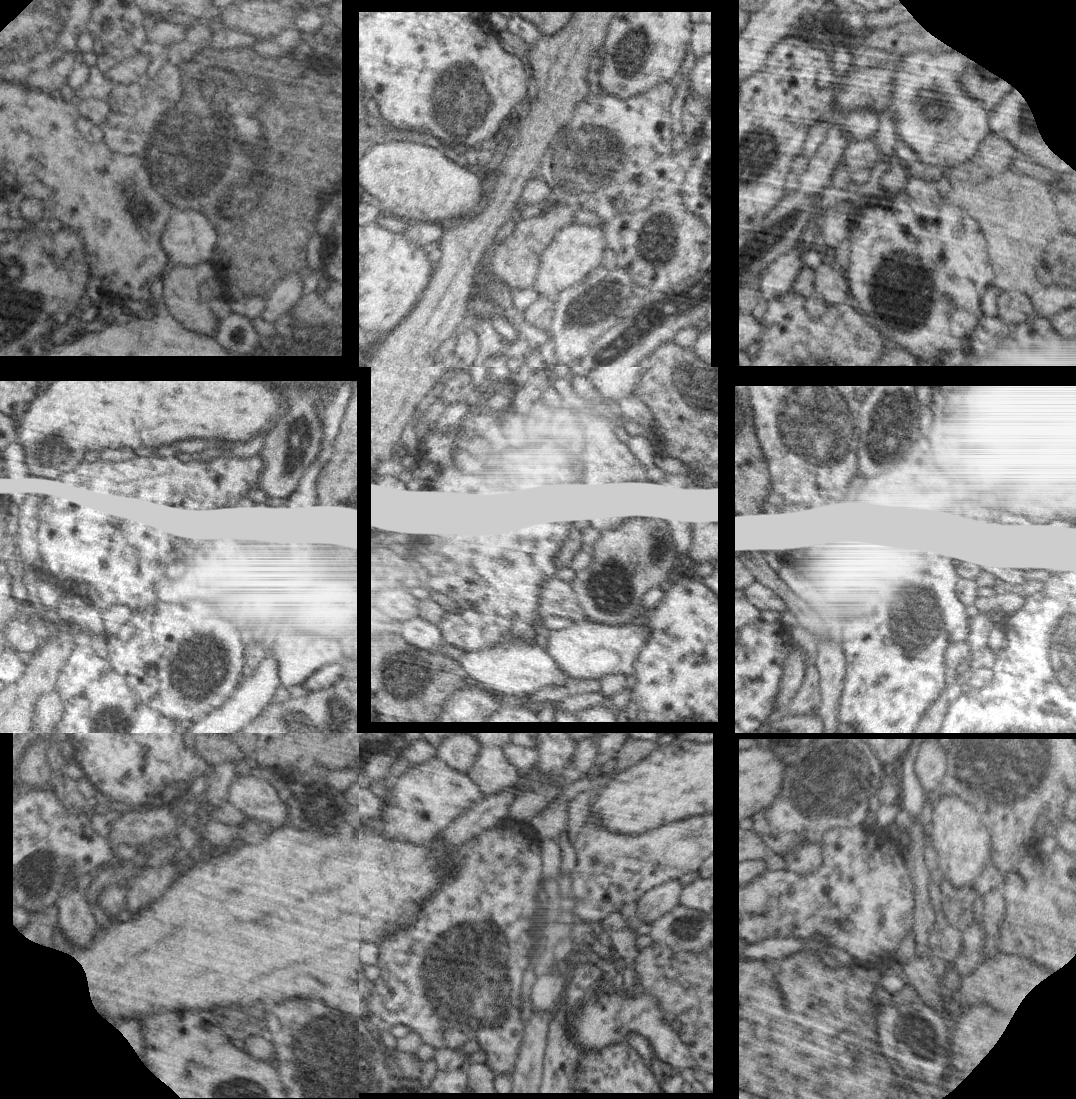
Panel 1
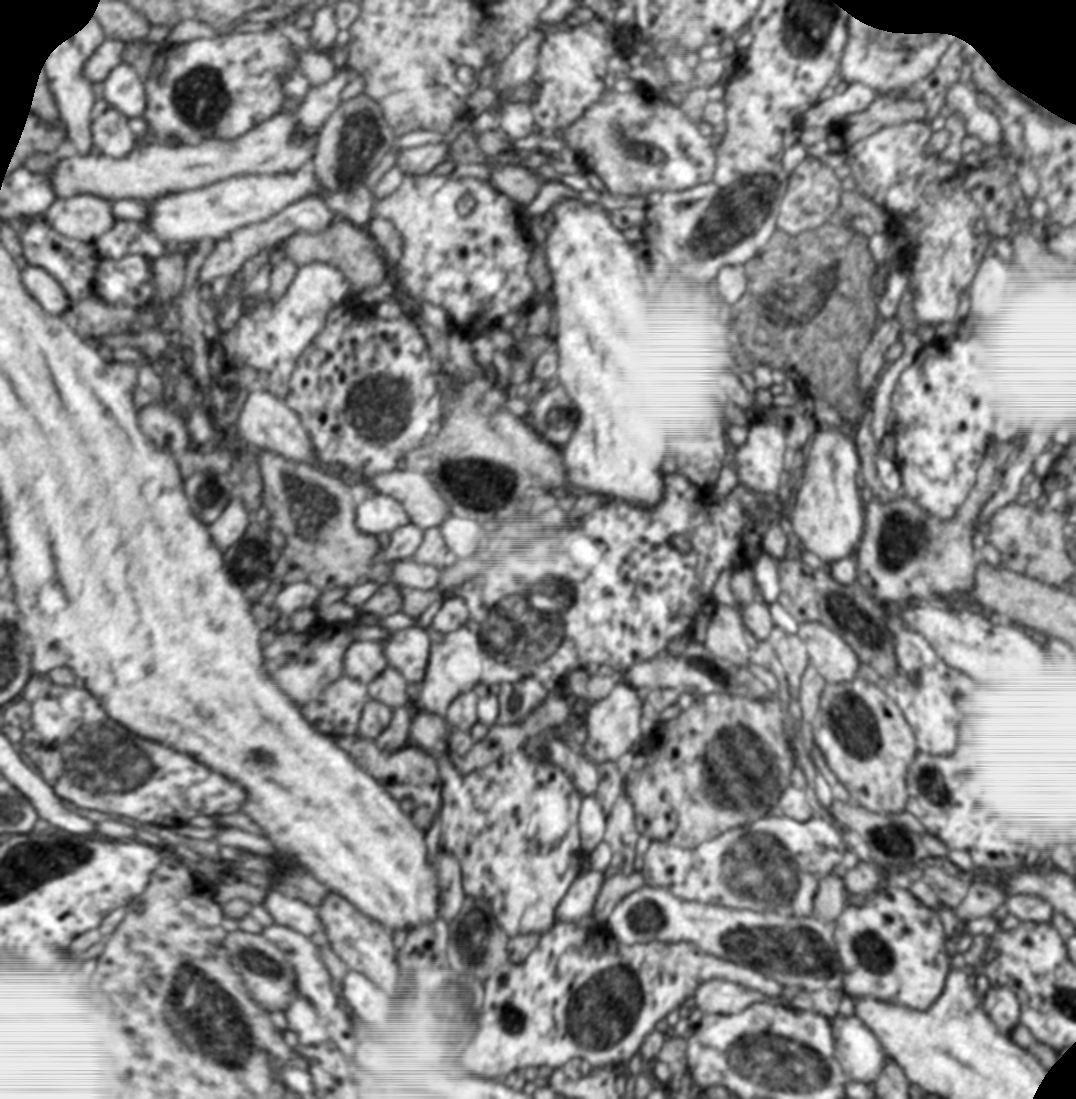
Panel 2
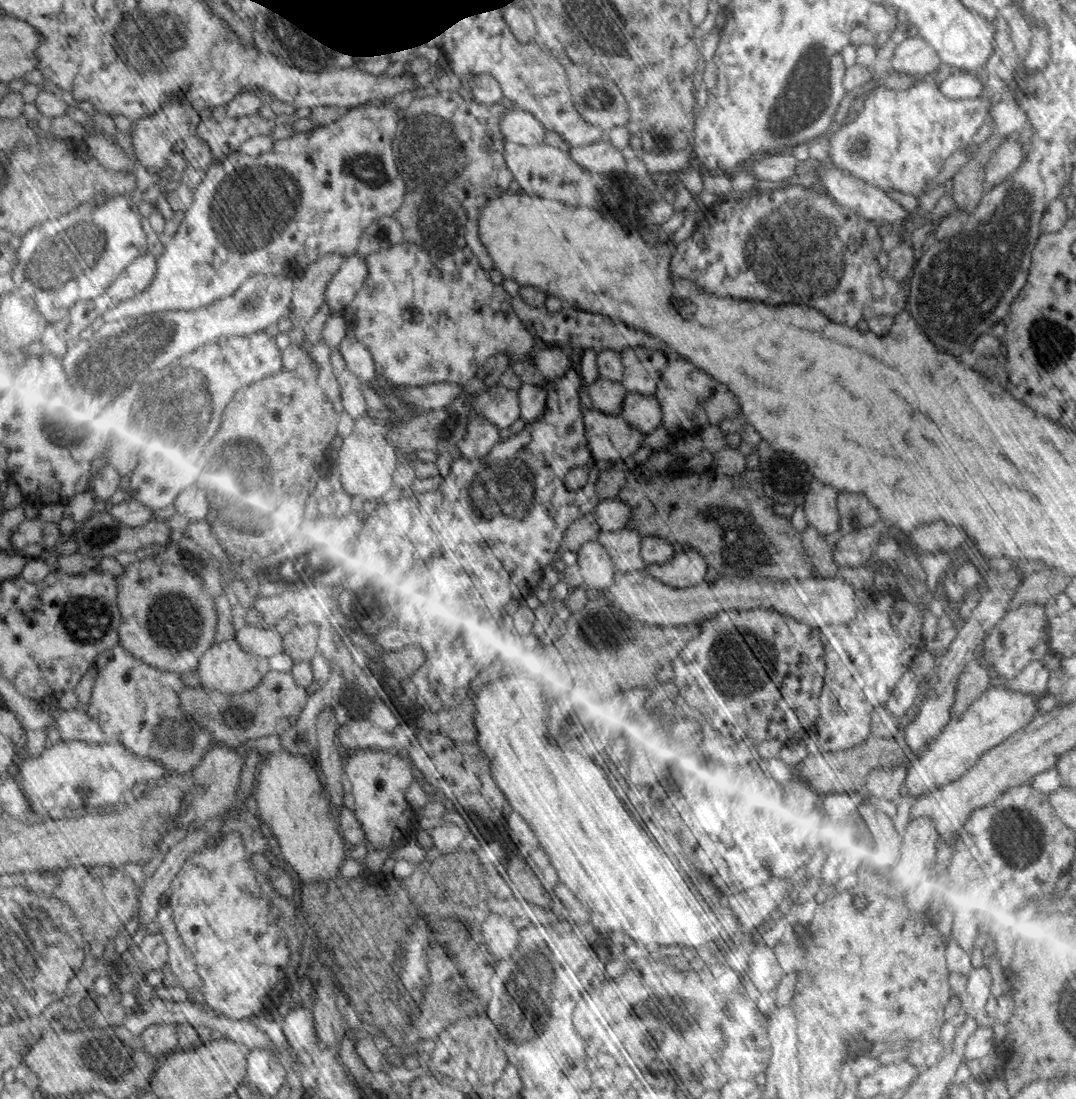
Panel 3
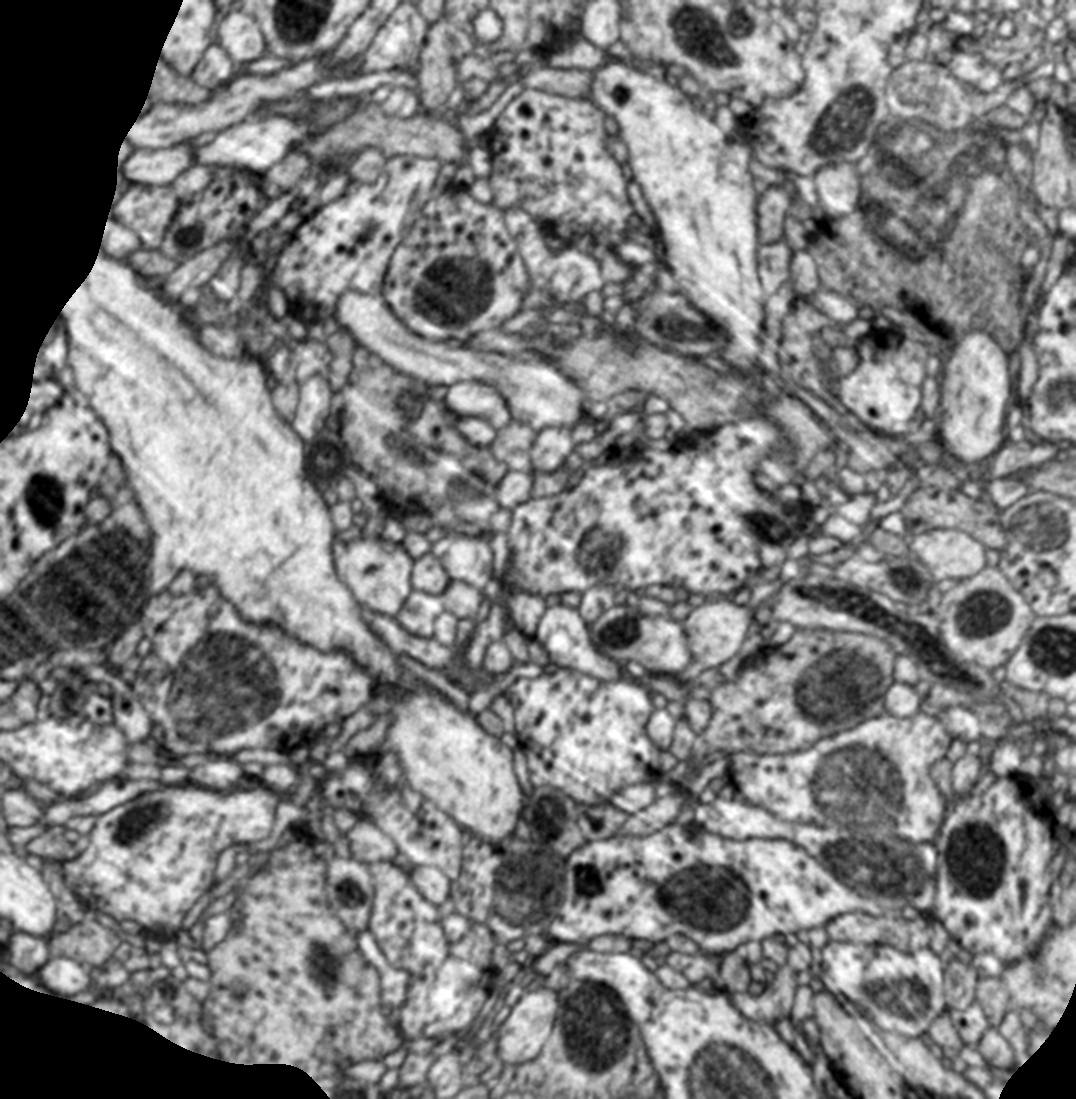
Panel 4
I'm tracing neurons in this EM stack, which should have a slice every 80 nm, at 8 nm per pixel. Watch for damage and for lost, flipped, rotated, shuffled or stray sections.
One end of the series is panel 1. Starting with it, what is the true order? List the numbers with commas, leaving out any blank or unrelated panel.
1, 4, 3, 2

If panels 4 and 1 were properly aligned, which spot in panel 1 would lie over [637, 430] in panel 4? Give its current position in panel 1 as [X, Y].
[392, 538]

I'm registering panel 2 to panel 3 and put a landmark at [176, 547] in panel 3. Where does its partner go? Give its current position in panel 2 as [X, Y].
[823, 779]

